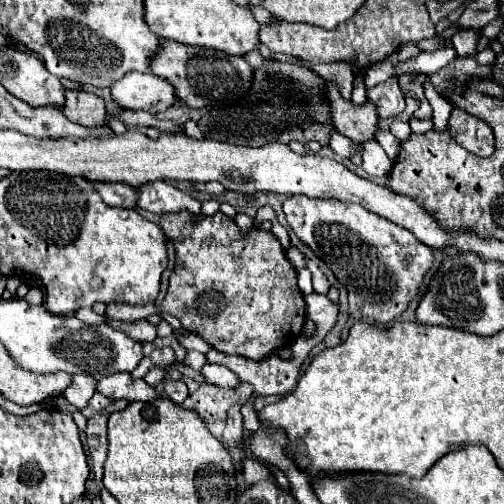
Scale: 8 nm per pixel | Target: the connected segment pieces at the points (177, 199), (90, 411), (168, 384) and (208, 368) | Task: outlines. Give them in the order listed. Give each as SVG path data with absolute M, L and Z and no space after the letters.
M165 181L141 185L137 187L137 191L139 191L139 207L157 215L179 211L189 211L191 215L197 215L201 211L201 203L197 199Z
M95 393L95 395L89 399L89 403L87 403L87 407L83 409L83 413L85 413L85 417L89 419L89 417L93 417L97 411L101 411L101 409L107 407L107 405L111 405L111 401L109 401L107 397L103 397L101 393Z
M167 379L163 383L163 391L165 391L165 397L169 397L177 405L181 405L185 401L185 397L189 395L187 385L183 381L171 381L171 379Z
M207 363L201 373L207 377L207 381L225 388L235 388L240 383L238 376L231 369L219 363Z

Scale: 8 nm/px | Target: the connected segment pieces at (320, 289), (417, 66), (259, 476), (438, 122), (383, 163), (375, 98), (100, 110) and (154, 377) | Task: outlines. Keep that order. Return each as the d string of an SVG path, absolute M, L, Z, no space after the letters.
M307 259L307 269L313 273L313 289L317 291L317 293L327 293L329 291L329 281L325 279L325 275L323 275L323 271L317 267L317 263L315 261L311 261L311 259Z
M447 45L447 47L431 53L422 52L417 57L407 61L407 63L403 63L403 65L399 65L399 67L393 67L393 69L397 69L395 75L398 76L405 75L405 73L412 75L417 72L432 74L447 66L449 61L455 59L455 55L457 55L455 49Z
M247 459L243 461L243 481L247 483L247 487L255 485L257 481L263 481L267 477L273 477L273 473L269 471L267 465L255 461L255 459Z
M429 77L425 79L425 85L423 85L423 87L425 87L425 97L427 97L427 101L431 103L431 109L433 109L435 129L445 129L453 107L435 91L435 87L433 87L433 83L429 81Z
M375 139L361 143L361 159L363 159L363 169L375 177L385 177L393 165L383 147Z
M389 77L387 81L371 87L367 91L367 99L375 105L379 119L395 117L405 109L405 99L397 85L397 77Z
M65 91L63 113L69 121L83 127L103 127L105 125L105 101L93 93L85 91Z
M155 367L155 369L151 369L151 371L145 375L145 381L147 381L149 385L153 385L155 389L159 389L159 385L161 385L163 379L165 379L165 373L167 373L167 369Z

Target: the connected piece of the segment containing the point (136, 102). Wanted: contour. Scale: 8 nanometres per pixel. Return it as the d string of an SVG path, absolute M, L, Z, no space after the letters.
M127 73L111 85L111 99L123 109L149 111L155 115L175 103L175 91L153 73Z

